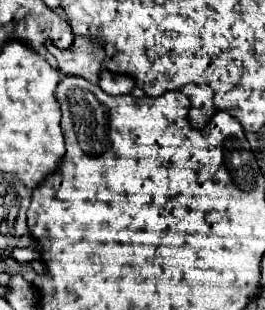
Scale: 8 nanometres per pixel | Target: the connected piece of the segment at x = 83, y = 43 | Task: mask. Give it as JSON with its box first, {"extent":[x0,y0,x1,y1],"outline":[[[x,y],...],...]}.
{"extent":[45,36,103,84],"outline":[[[75,36],[73,46],[69,50],[59,50],[53,46],[53,42],[47,42],[45,46],[57,58],[57,68],[63,74],[81,76],[91,84],[97,84],[103,62],[103,48],[97,46],[95,40],[89,42],[83,36]]]}

